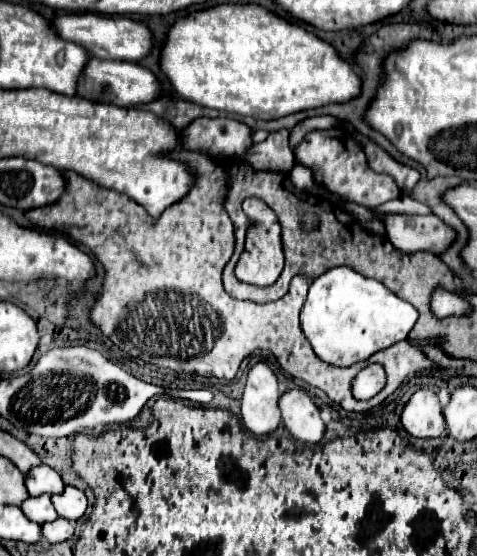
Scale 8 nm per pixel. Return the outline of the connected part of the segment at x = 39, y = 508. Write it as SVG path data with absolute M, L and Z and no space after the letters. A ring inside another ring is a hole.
M43 494L41 498L29 498L25 500L25 506L21 506L23 514L31 520L31 522L37 522L37 524L45 524L45 522L53 522L57 518L57 512L51 504L51 496Z

